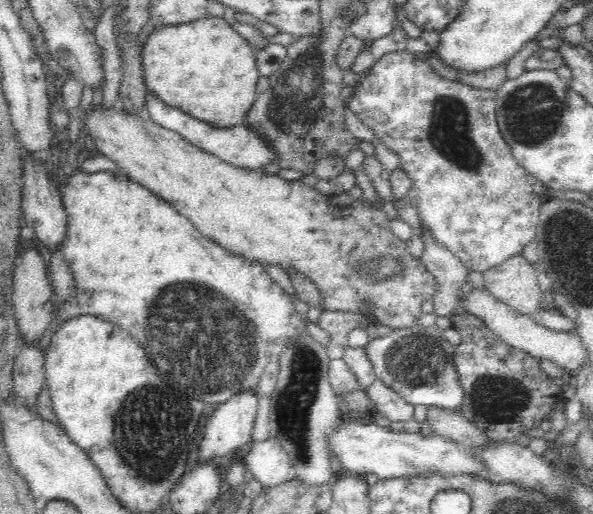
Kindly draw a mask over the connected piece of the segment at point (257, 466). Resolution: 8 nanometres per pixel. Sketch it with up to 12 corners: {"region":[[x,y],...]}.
{"region":[[275,437],[255,442],[242,463],[263,488],[292,468]]}

